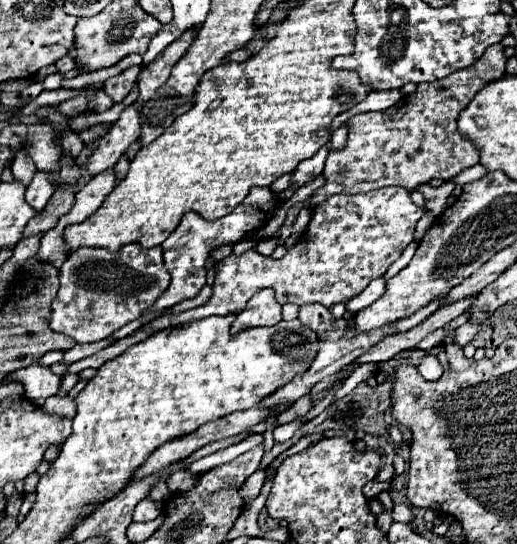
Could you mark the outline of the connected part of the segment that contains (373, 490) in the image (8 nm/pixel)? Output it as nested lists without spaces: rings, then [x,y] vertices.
[[[368,481],[366,485],[364,485],[364,497],[368,497],[368,499],[372,499],[372,497],[376,497],[380,491],[384,491],[384,489],[390,489],[390,483],[376,483],[376,481]]]

